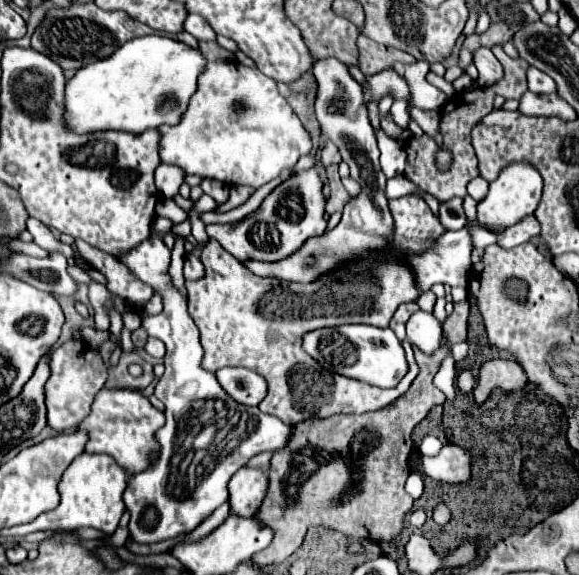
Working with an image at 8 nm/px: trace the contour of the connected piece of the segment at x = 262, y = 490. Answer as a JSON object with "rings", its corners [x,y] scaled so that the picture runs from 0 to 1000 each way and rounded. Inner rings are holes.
{"rings":[[[418,812],[394,840],[397,882],[404,896],[439,896],[459,864],[463,830],[449,816]]]}

